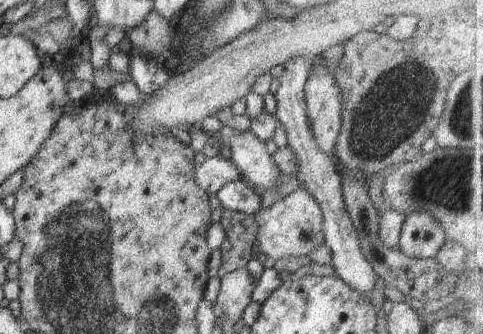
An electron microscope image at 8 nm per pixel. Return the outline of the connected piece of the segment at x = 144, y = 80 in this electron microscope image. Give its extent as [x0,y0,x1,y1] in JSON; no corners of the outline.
[128,55,171,97]

